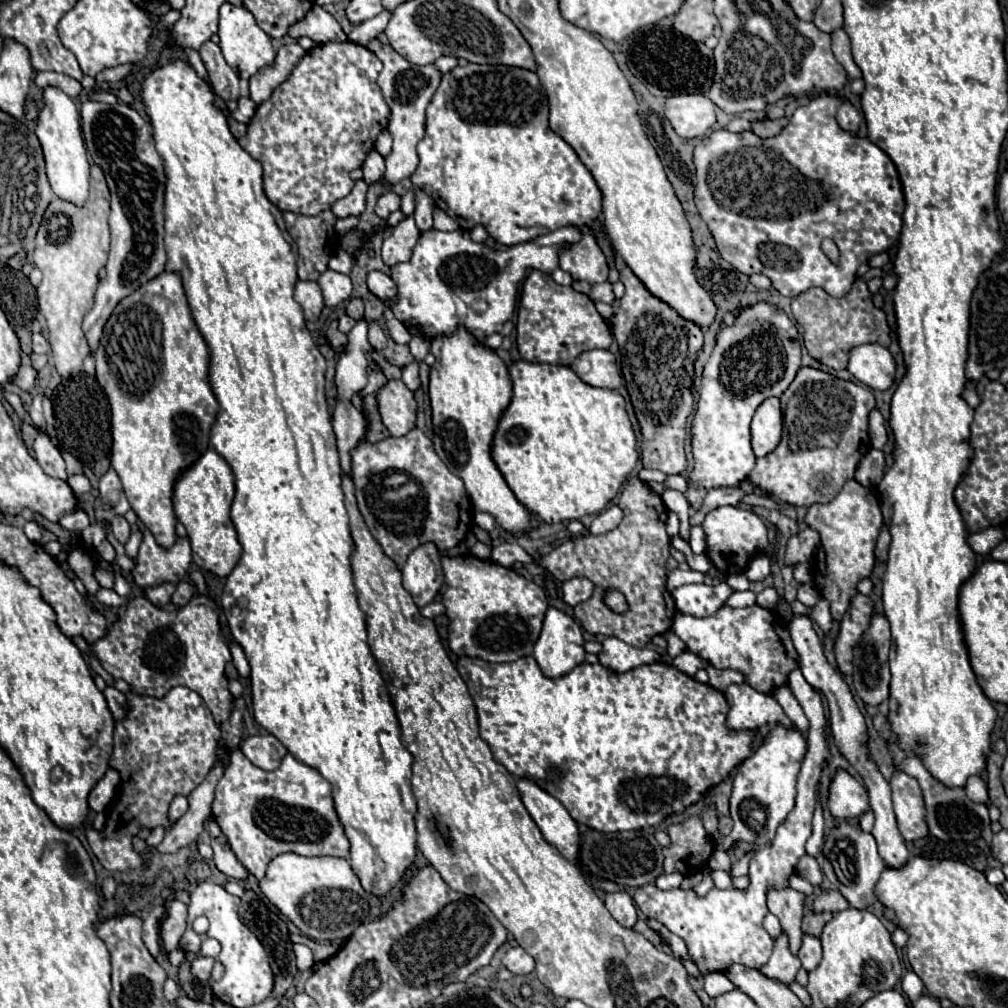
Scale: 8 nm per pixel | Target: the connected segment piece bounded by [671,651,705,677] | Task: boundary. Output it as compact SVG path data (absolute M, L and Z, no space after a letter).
M683 651L681 655L673 657L673 663L671 665L675 669L679 669L681 673L687 673L689 677L693 677L697 669L703 669L705 667L705 663L695 653L691 653L691 651Z

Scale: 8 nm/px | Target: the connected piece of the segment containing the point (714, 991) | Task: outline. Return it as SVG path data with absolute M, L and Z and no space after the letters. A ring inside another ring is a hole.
M709 973L705 977L705 991L711 995L711 997L717 997L725 991L731 991L735 989L735 985L723 975L723 973Z

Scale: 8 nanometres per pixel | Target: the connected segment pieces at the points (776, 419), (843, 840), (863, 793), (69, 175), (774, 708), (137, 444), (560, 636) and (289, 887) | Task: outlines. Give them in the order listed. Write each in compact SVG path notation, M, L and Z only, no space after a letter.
M769 397L763 401L751 421L751 443L757 457L765 457L771 453L781 441L783 415L777 397Z
M837 825L825 839L821 851L821 869L825 877L841 891L841 895L855 909L867 909L877 903L875 885L883 873L883 861L877 853L877 843L871 833L859 831L857 825Z
M837 771L829 789L829 811L837 819L857 819L869 811L867 789L847 771Z
M49 85L43 89L43 109L39 109L35 135L39 137L47 163L47 177L55 195L75 205L83 205L89 193L89 161L81 133L81 119L73 99L59 87Z
M747 683L729 685L725 689L725 697L731 705L727 715L727 727L741 731L741 729L757 729L767 723L779 721L786 728L793 726L787 715L783 713L781 705L757 689L751 689Z
M163 271L159 277L153 277L147 285L141 285L135 293L119 301L103 329L99 349L93 357L97 363L97 381L105 389L111 407L111 467L121 477L125 495L137 517L151 529L159 545L169 547L177 537L171 503L173 483L185 467L195 463L207 451L209 429L219 411L211 385L207 385L207 343L199 329L195 329L183 285L179 285L179 273Z
M551 607L545 615L533 657L539 663L543 675L561 677L575 665L583 663L583 643L583 633L575 619Z
M297 853L277 855L261 881L267 899L287 915L303 935L319 941L347 939L369 915L369 893L347 859L341 857L301 857Z

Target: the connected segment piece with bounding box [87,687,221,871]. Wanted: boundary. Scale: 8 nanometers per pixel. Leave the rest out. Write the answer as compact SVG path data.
M173 687L163 699L141 697L133 691L127 693L127 699L131 711L125 717L125 721L115 725L115 739L113 739L115 751L109 761L109 765L121 773L121 785L115 801L109 807L105 829L103 831L87 829L87 841L95 857L109 871L127 871L139 867L141 857L135 851L131 851L131 837L137 835L141 827L153 829L157 825L163 825L165 829L169 829L167 811L171 799L175 795L189 795L207 777L207 773L215 765L215 747L217 747L217 739L221 737L219 725L211 717L211 711L203 705L203 699L187 687Z

